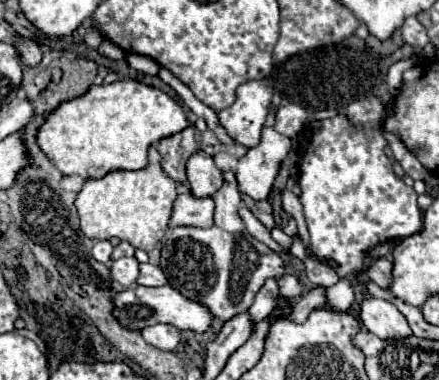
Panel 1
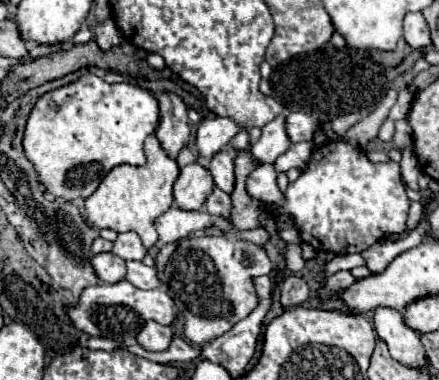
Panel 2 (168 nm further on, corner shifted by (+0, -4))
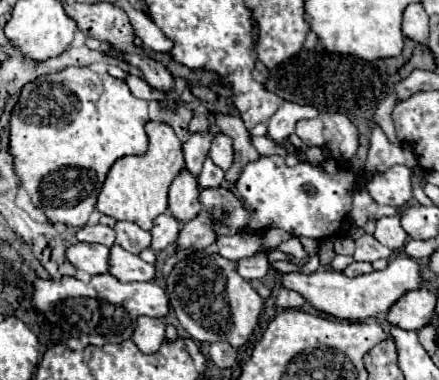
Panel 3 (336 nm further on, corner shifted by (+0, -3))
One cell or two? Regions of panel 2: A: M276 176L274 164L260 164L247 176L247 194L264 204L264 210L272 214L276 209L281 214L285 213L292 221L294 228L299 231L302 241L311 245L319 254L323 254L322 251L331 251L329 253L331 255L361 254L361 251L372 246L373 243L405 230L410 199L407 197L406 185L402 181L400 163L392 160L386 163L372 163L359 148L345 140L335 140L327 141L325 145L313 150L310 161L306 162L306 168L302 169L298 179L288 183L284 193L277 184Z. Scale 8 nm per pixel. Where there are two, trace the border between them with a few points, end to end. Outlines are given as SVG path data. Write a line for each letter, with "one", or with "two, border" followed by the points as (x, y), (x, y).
A: one

